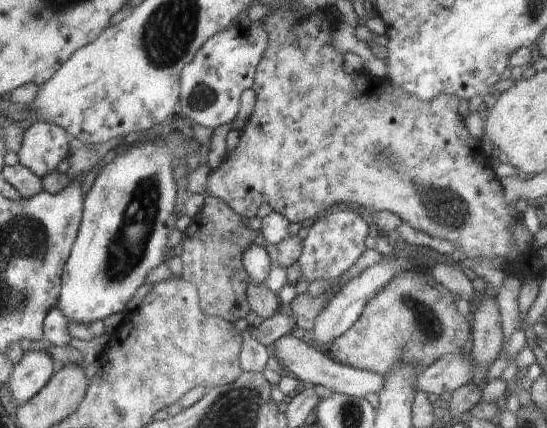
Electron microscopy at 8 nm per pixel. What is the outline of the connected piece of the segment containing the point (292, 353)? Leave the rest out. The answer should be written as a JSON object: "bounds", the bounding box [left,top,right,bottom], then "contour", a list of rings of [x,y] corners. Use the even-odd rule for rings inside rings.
{"bounds":[272,335,384,398],"contour":[[[293,335],[282,336],[272,346],[275,347],[272,356],[282,359],[284,366],[292,371],[304,383],[304,386],[322,385],[322,387],[330,389],[332,394],[340,393],[346,396],[365,398],[370,393],[378,394],[384,385],[383,375],[338,363],[324,349],[308,344]]]}

